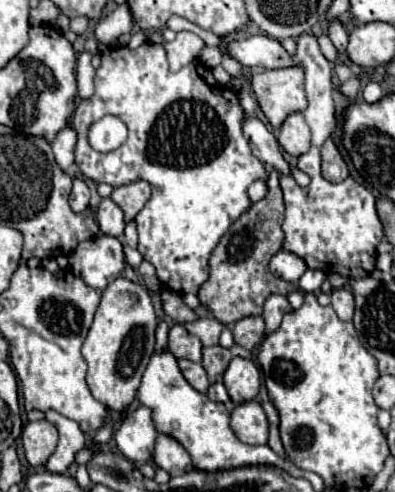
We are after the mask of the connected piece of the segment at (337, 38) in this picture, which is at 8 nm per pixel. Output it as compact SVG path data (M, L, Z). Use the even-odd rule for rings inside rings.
M333 21L333 23L329 23L329 39L331 39L331 43L335 45L335 49L337 49L337 59L343 63L343 65L347 65L349 69L355 69L355 65L349 61L349 57L347 57L347 33L345 33L345 29L343 29L343 25L339 23L339 21Z

